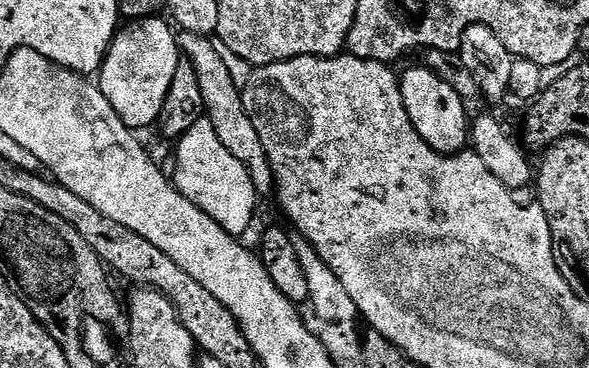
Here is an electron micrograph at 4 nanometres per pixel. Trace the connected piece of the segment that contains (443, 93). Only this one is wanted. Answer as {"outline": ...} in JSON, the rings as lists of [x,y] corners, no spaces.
{"outline":[[[424,66],[411,68],[407,73],[402,73],[401,89],[403,102],[417,134],[435,152],[444,154],[458,154],[469,144],[469,116],[465,100],[460,97],[454,86],[442,80],[438,74],[433,73]]]}

